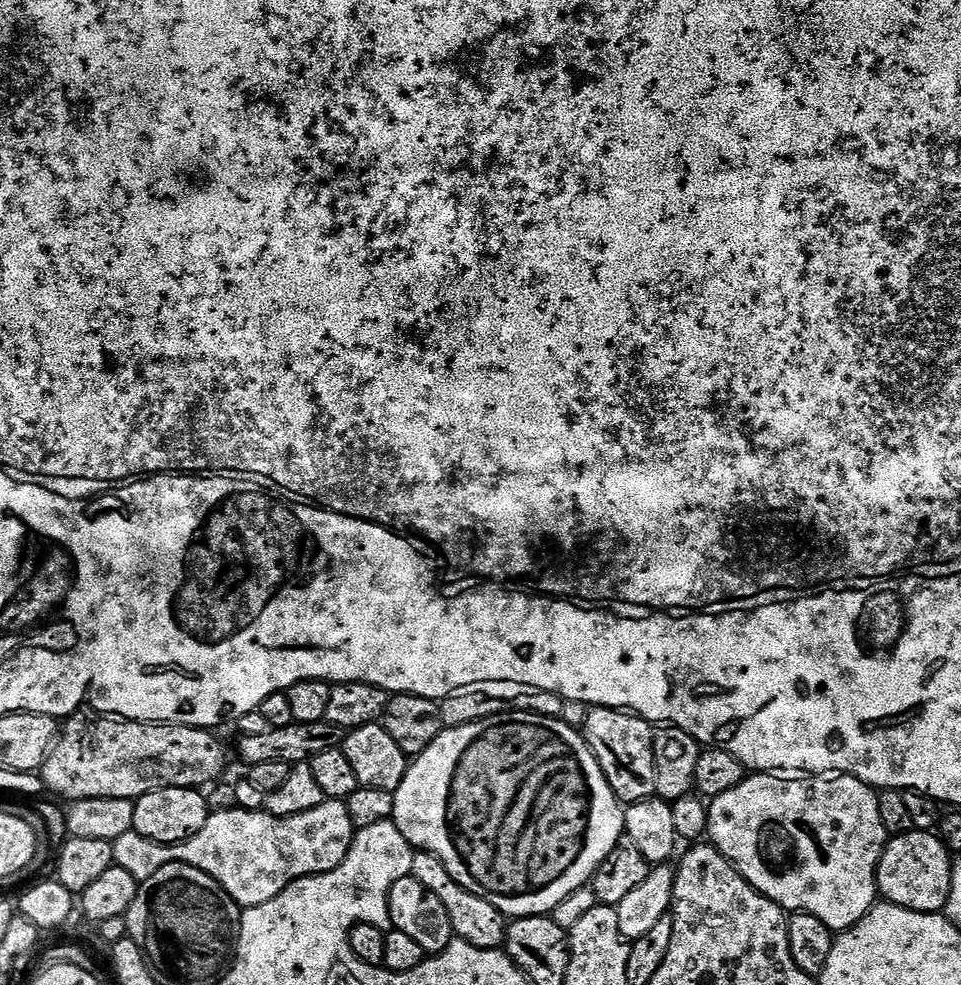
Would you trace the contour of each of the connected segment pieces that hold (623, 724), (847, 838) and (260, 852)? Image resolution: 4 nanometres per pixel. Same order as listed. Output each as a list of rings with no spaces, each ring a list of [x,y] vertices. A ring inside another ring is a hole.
[[[589,707],[588,721],[582,727],[597,762],[602,766],[604,777],[610,782],[614,794],[625,805],[636,804],[656,796],[656,767],[652,745],[653,725],[642,717],[619,708]]]
[[[752,774],[734,790],[711,797],[708,804],[711,843],[748,882],[785,913],[805,912],[839,934],[852,928],[878,900],[876,871],[890,833],[882,826],[877,789],[843,774],[831,778],[785,778],[780,774]]]
[[[325,799],[322,806],[293,816],[271,816],[266,810],[249,812],[240,807],[234,807],[229,812],[212,812],[203,830],[182,844],[159,844],[130,831],[111,841],[111,845],[115,867],[134,874],[138,882],[154,878],[154,874],[158,874],[158,870],[162,870],[168,864],[188,864],[213,876],[237,904],[244,908],[253,908],[280,896],[282,890],[286,890],[286,886],[301,880],[304,876],[317,876],[337,868],[348,856],[353,839],[354,825],[347,803],[342,800]]]

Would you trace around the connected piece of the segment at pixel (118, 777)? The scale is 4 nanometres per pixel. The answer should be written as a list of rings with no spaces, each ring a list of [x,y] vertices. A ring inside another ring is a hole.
[[[84,710],[73,712],[71,716],[63,721],[62,731],[59,733],[58,739],[42,769],[44,782],[49,793],[51,791],[57,792],[58,795],[65,796],[66,799],[70,800],[69,802],[86,799],[126,799],[135,801],[139,796],[145,796],[148,792],[153,792],[159,788],[203,789],[223,777],[220,775],[223,774],[224,767],[228,764],[228,752],[224,749],[223,742],[211,731],[202,728],[187,728],[181,724],[143,724],[140,720],[122,720],[107,714],[91,714],[92,716],[87,716],[86,713],[87,711]]]

